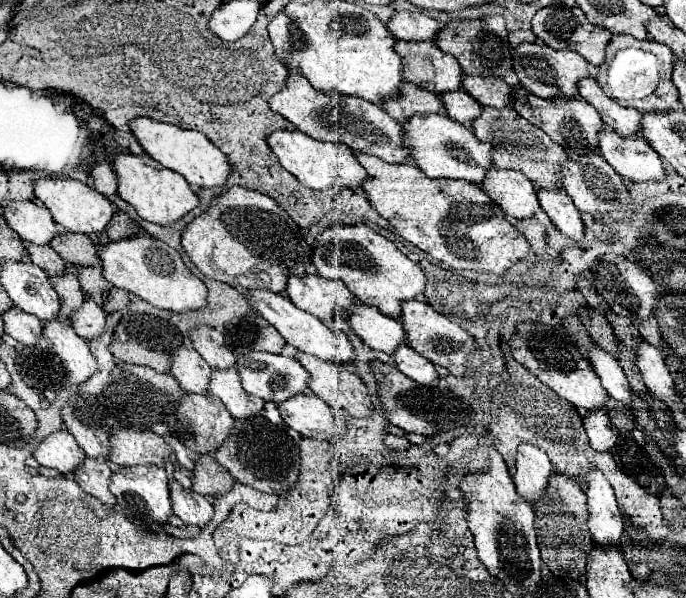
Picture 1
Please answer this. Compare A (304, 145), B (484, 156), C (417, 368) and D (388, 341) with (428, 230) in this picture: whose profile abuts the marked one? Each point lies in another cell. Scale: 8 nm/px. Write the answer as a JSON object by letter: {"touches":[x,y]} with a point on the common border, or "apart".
{"A":{"touches":[363,168]},"B":{"touches":[444,178]},"C":"apart","D":"apart"}

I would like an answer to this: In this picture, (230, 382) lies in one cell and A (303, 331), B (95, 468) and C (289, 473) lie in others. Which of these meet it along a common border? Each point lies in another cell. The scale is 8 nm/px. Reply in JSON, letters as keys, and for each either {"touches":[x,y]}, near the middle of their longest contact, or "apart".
{"A":"apart","B":"apart","C":{"touches":[248,417]}}

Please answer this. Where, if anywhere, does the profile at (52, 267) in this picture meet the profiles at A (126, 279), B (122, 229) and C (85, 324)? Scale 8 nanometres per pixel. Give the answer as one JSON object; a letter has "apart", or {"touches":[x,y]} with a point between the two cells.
{"A":"apart","B":"apart","C":"apart"}

